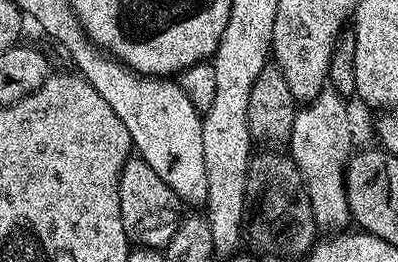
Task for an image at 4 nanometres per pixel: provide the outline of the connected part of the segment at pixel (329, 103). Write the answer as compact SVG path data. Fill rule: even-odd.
M323 89L322 93L299 109L288 143L288 153L294 159L296 168L300 168L308 200L312 200L312 216L322 228L346 228L352 222L346 195L346 164L355 149L354 126L350 123L350 110L346 102L347 99L335 94L333 89Z

